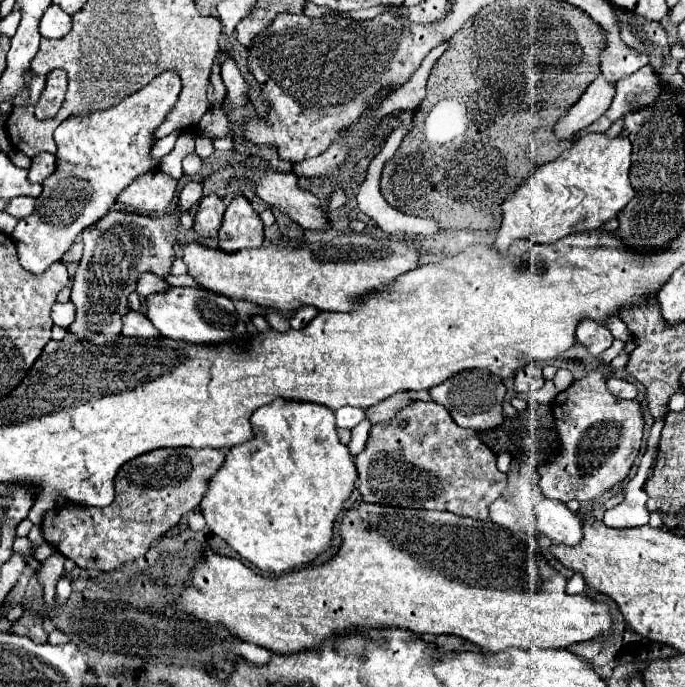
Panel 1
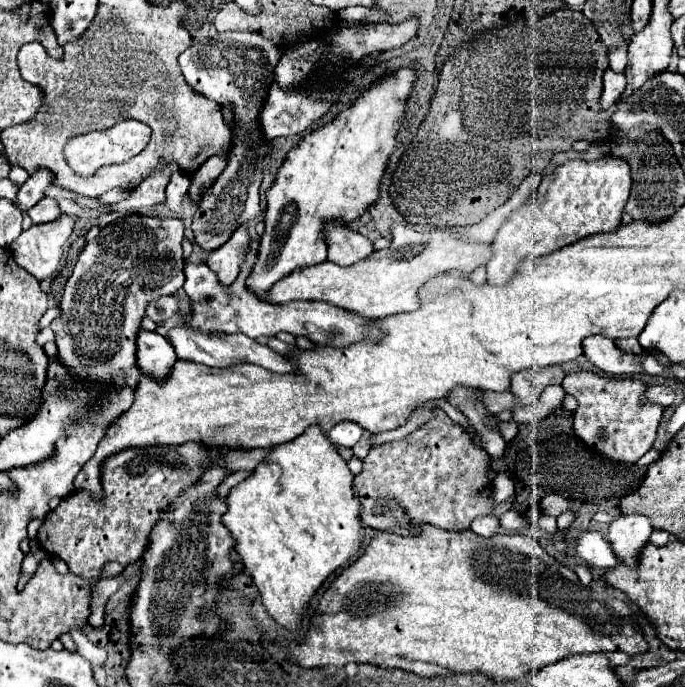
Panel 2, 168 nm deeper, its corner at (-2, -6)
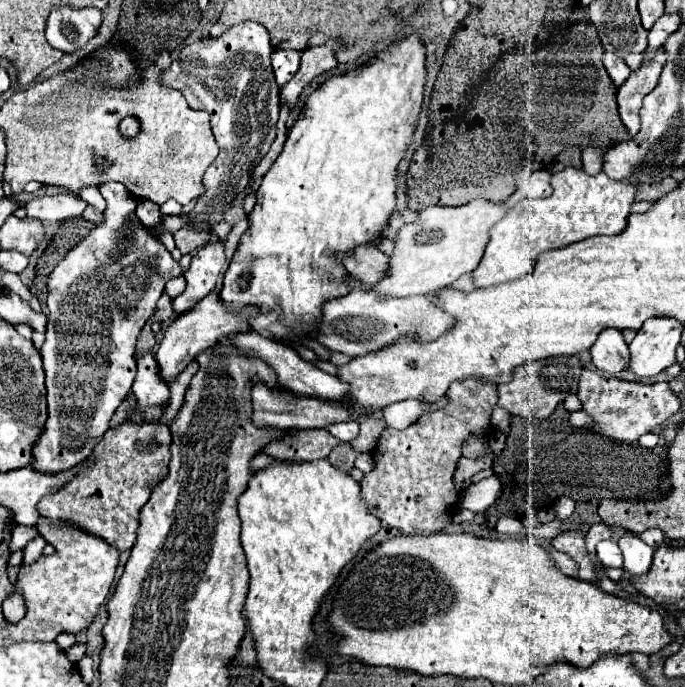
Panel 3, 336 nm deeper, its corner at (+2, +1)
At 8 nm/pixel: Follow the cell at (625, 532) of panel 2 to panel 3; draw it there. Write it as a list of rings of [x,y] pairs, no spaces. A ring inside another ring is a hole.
[[[628,532],[624,538],[618,540],[618,546],[624,554],[624,572],[630,576],[640,576],[650,570],[654,548],[642,542],[636,534]]]

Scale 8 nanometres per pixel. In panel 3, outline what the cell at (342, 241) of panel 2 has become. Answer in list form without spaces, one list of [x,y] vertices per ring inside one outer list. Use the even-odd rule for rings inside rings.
[[[360,246],[354,252],[342,256],[346,270],[358,280],[360,290],[370,290],[382,276],[386,276],[388,268],[388,256],[382,254],[378,248],[372,246]]]

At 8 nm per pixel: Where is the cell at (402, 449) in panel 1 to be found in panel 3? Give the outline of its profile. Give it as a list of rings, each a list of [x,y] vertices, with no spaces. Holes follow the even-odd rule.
[[[478,378],[454,380],[452,404],[422,414],[406,430],[386,428],[374,450],[374,470],[362,480],[362,498],[382,524],[402,530],[404,534],[442,532],[448,516],[460,500],[454,488],[454,470],[462,456],[462,444],[472,434],[487,435],[492,430],[491,414],[498,402],[496,386]]]

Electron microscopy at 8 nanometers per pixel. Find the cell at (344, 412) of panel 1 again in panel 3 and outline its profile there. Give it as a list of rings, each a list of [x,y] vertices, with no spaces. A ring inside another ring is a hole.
[[[348,420],[348,422],[336,422],[328,426],[328,432],[338,438],[340,442],[352,442],[358,436],[358,422]]]

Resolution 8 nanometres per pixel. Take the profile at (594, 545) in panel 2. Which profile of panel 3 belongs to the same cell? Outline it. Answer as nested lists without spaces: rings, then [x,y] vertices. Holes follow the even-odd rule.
[[[602,540],[596,546],[596,554],[600,556],[600,562],[606,564],[608,568],[622,568],[622,552],[616,542],[612,540]]]

